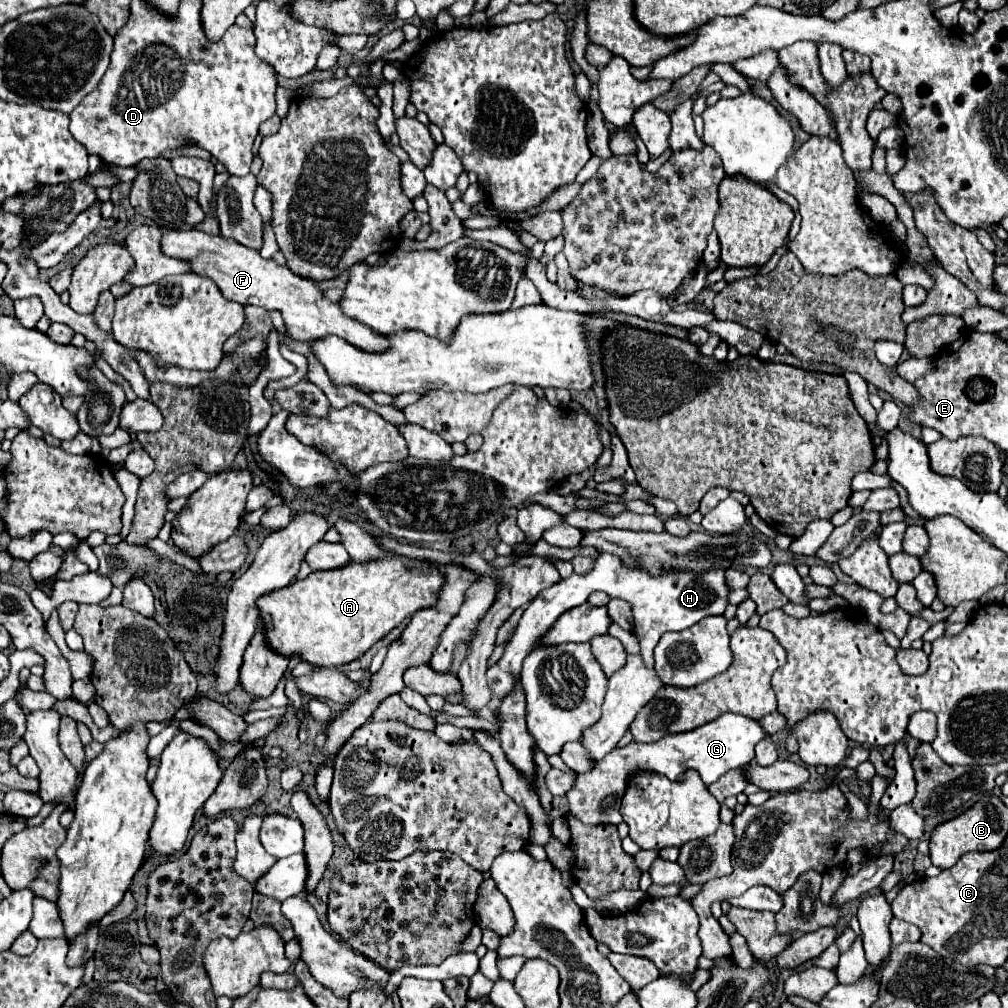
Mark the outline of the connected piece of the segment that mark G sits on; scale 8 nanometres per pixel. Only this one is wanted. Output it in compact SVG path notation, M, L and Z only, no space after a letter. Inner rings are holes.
M725 713L707 725L701 725L687 733L665 735L663 739L655 743L631 741L623 749L613 749L613 753L609 753L609 757L593 765L589 773L577 775L573 789L569 789L567 793L569 811L587 825L597 825L597 823L619 825L623 821L619 815L619 803L621 803L621 797L625 793L625 785L631 773L649 769L649 771L663 773L671 781L677 781L681 779L685 769L695 769L701 775L703 783L711 785L719 777L723 777L727 771L749 765L749 761L755 757L757 741L763 741L765 737L769 735L757 719L749 719L739 713ZM605 799L611 799L607 807L603 805Z

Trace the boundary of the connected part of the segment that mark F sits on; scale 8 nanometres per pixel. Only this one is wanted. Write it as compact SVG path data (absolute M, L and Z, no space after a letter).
M189 229L189 231L165 231L161 239L163 253L179 259L187 259L193 265L193 273L209 277L217 283L219 291L229 299L241 305L257 305L263 309L279 309L283 313L283 321L287 331L299 341L313 341L327 335L337 335L349 341L355 347L367 351L385 351L387 339L373 333L367 325L353 321L341 313L337 303L331 303L323 297L323 293L309 281L295 273L289 267L277 265L273 259L263 259L257 249L249 249L245 245L237 245L237 241L229 241L221 235L209 235L205 231Z

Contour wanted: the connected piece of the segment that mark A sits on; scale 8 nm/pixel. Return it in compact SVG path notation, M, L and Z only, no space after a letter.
M395 555L367 561L365 565L351 561L345 569L313 571L301 581L297 579L279 591L263 595L257 605L267 629L267 643L287 657L299 653L317 667L337 667L359 659L403 619L437 603L445 575L425 559L415 561L417 565L429 565L431 573L413 573Z

